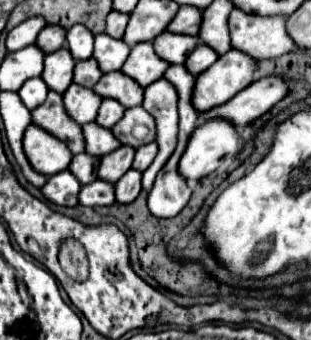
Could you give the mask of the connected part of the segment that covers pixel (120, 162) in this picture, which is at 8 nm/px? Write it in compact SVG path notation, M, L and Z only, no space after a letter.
M120 146L112 154L106 154L106 158L100 158L98 178L110 184L118 182L118 178L130 170L132 158L134 158L134 150L128 150L128 146Z

